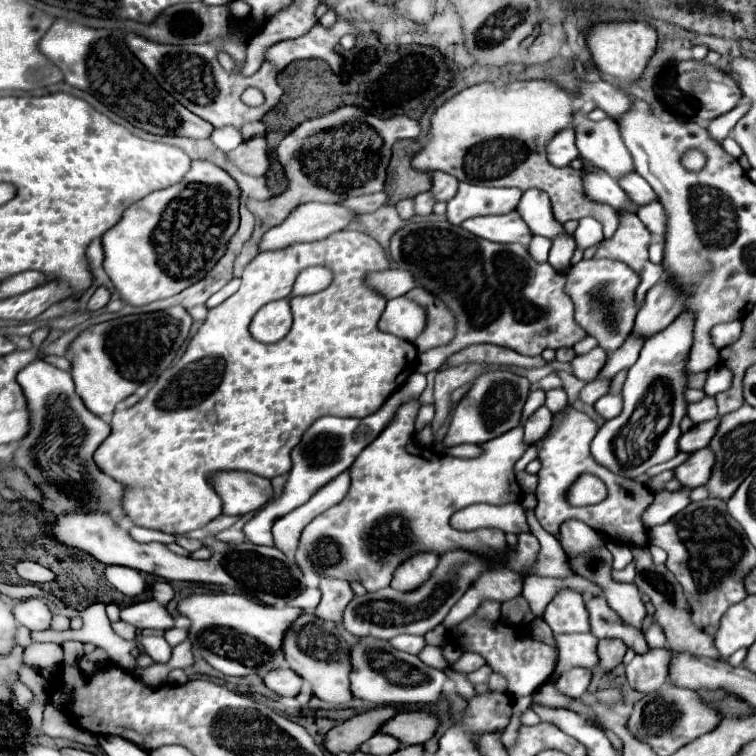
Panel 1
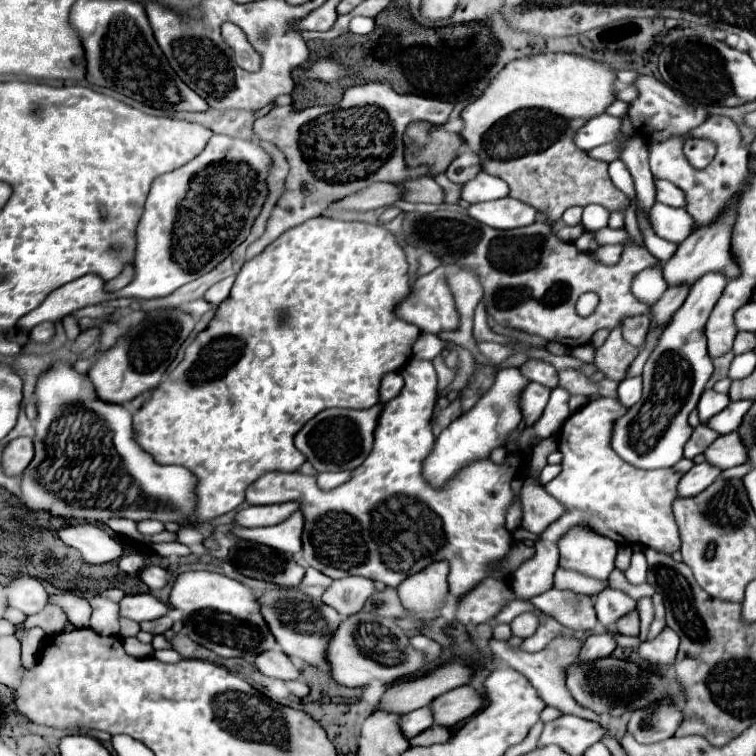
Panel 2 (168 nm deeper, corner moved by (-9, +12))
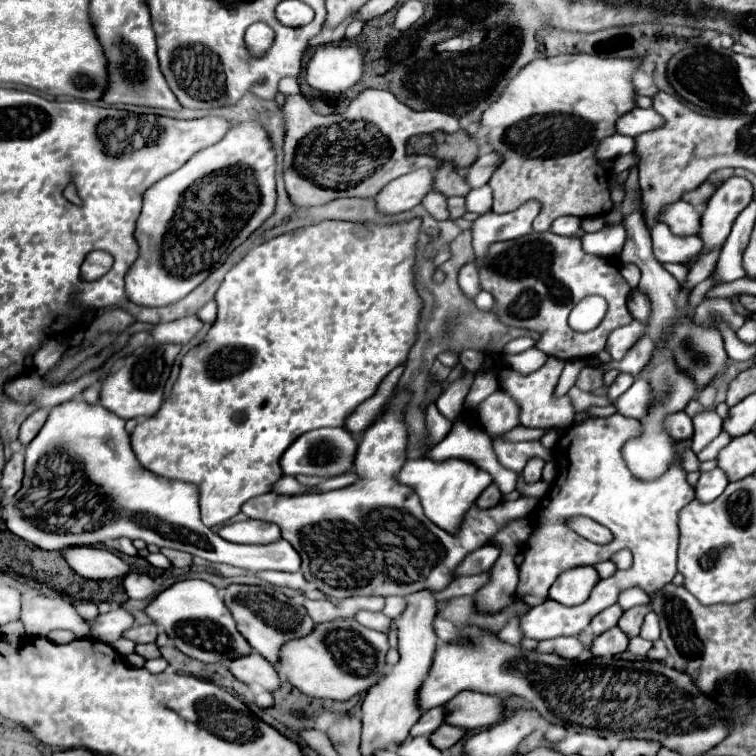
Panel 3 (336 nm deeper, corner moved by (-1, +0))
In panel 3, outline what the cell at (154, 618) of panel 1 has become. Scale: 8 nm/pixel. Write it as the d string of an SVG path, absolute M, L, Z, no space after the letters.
M117 608L107 614L99 614L95 620L91 620L87 624L91 628L91 638L101 640L105 644L113 644L117 638L121 638L121 634L127 628L131 628L135 624L135 620L127 610Z

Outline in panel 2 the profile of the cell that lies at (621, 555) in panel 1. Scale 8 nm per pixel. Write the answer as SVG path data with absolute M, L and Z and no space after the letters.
M635 550L633 552L633 558L631 558L631 566L629 570L625 572L627 580L631 584L643 584L645 582L645 574L647 574L647 562L645 562L645 556L641 550Z

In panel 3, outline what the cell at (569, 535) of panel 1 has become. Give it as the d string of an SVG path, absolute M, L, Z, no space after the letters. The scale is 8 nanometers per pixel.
M577 566L563 572L551 586L549 598L563 606L577 606L589 598L589 592L597 584L599 576L591 566Z

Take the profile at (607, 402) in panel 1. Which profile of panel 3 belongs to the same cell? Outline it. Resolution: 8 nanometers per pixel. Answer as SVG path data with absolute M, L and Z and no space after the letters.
M637 378L635 384L621 396L615 406L619 408L619 414L629 416L629 418L645 418L647 410L653 402L653 390L649 388L649 382L645 378Z

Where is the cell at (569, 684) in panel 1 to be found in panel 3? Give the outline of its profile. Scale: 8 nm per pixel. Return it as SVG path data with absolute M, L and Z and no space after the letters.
M615 626L595 638L591 646L591 654L593 656L615 656L615 654L625 652L627 646L629 646L629 638L625 636L625 632L621 632L619 626Z

